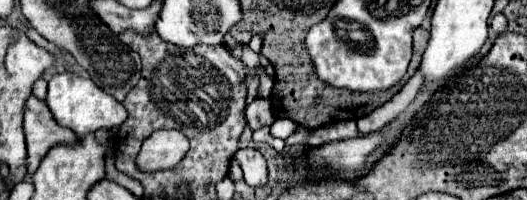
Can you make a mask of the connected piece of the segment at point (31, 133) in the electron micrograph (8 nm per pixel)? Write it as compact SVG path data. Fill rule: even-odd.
M30 97L26 101L24 111L24 133L26 133L26 147L28 147L28 175L32 175L48 149L56 145L76 145L78 137L70 129L62 129L46 103L36 101Z

